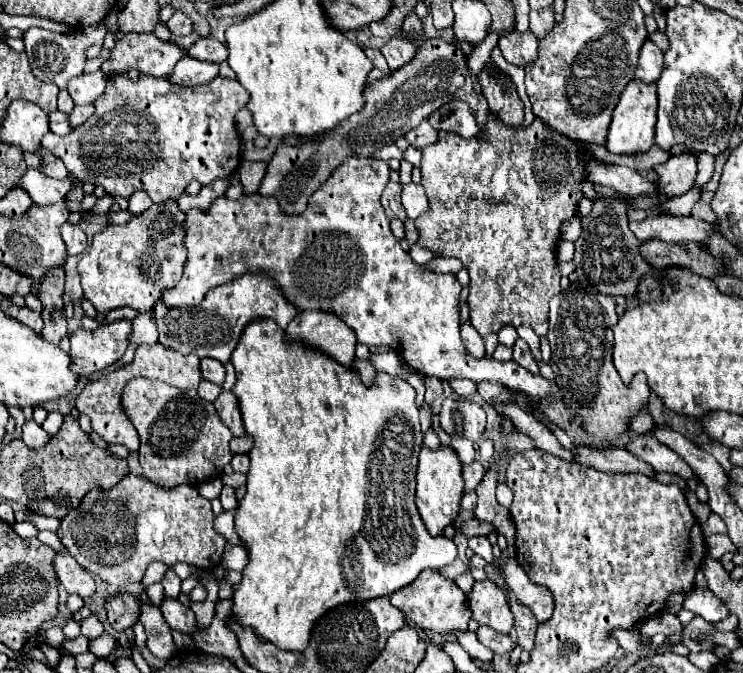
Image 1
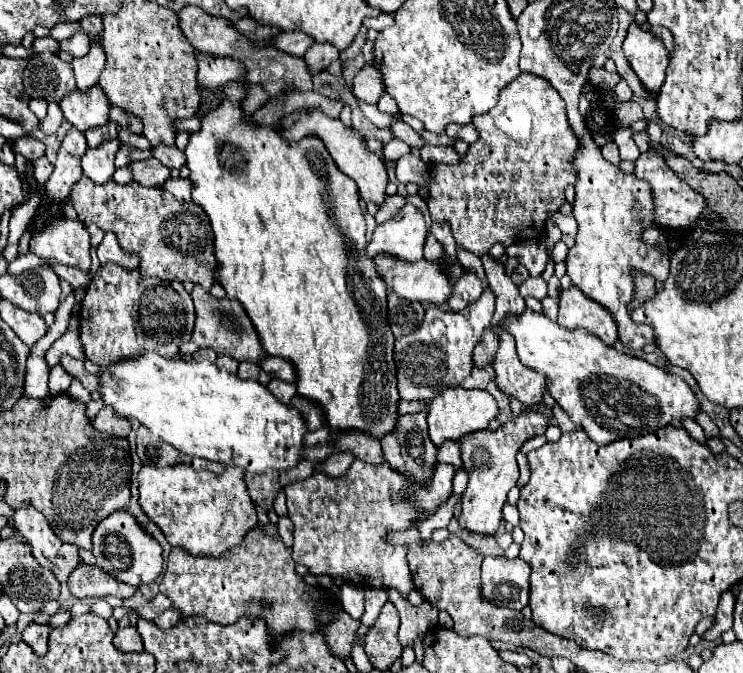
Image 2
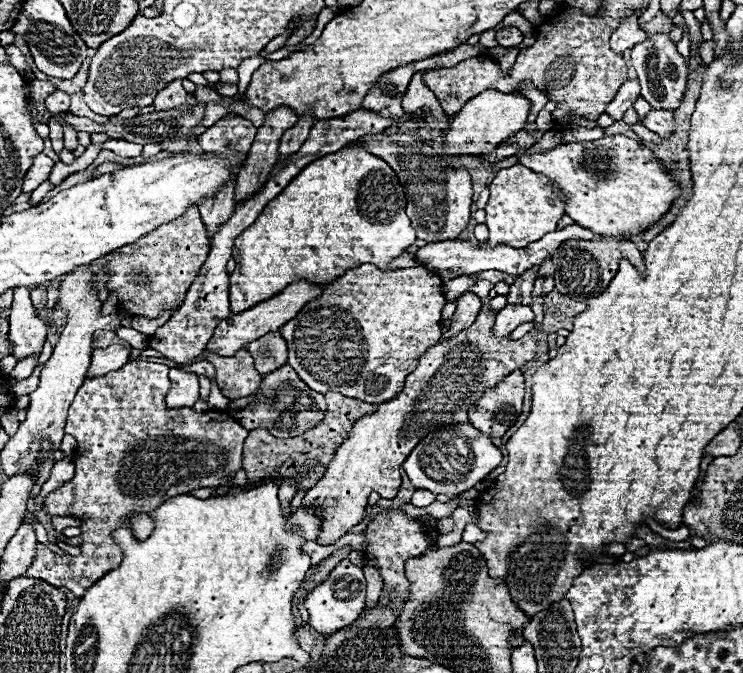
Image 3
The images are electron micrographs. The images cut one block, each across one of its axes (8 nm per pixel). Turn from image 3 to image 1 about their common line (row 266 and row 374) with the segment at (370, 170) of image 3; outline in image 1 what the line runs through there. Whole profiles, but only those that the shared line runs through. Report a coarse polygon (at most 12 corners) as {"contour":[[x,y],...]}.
{"contour":[[272,320],[232,352],[254,438],[230,618],[316,622],[452,564],[414,504],[416,392]]}

